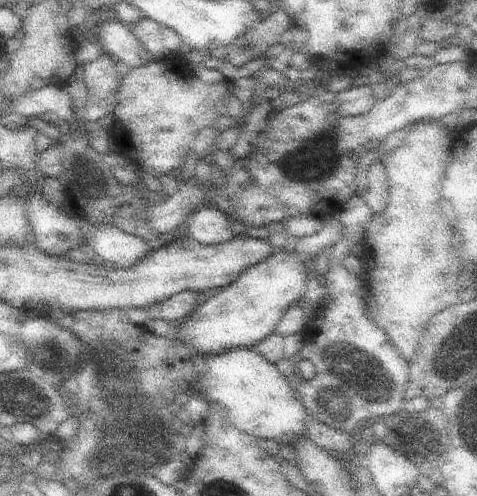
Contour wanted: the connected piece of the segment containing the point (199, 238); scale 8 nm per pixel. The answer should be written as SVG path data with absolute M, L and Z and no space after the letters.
M204 202L190 218L188 218L188 236L204 246L216 246L230 242L236 234L232 232L232 222L224 212L210 208Z

